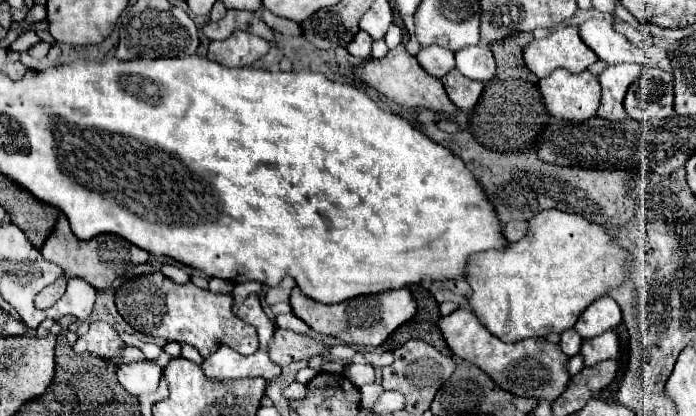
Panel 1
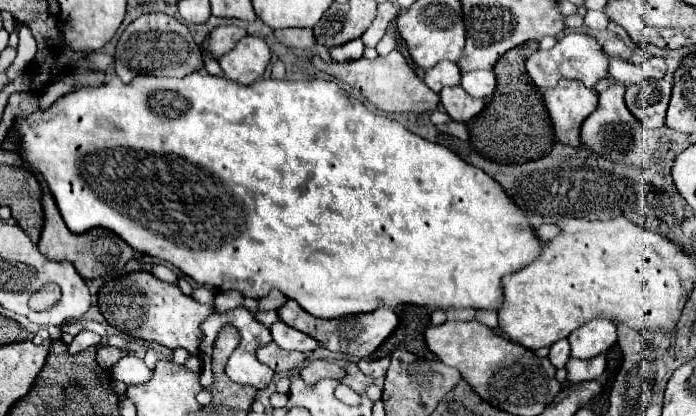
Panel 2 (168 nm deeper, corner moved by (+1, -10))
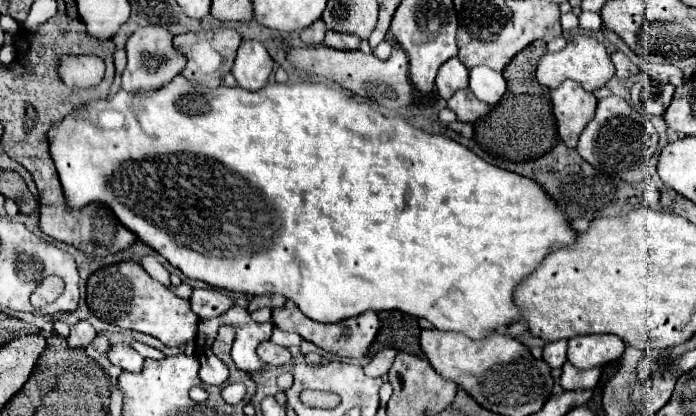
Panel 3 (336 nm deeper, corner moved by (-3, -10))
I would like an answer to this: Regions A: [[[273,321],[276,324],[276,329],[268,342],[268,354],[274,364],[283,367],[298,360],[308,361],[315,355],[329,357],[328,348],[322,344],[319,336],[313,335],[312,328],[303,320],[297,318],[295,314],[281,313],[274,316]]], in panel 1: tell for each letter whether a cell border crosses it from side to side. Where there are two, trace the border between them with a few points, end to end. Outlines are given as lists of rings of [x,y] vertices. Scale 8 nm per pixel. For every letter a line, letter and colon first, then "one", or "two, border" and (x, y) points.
A: two, border (276, 327), (288, 328), (297, 333), (312, 335)

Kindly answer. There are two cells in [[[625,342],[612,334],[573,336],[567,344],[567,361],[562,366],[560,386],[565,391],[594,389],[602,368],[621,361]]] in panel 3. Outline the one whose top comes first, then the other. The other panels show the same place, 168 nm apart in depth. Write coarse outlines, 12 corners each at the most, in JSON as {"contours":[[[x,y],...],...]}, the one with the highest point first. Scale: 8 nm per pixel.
{"contours":[[[612,334],[573,336],[567,361],[579,370],[621,361]],[[566,361],[559,378],[565,391],[594,389],[599,368],[582,371]]]}

